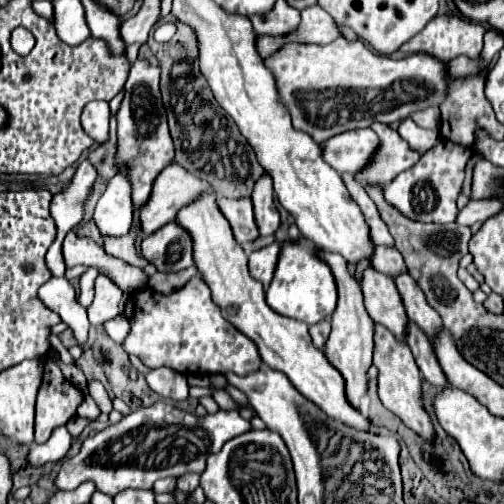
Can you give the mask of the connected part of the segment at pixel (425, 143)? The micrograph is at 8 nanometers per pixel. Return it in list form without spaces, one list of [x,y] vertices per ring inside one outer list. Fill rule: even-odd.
[[[405,118],[399,124],[399,134],[403,136],[403,140],[407,140],[411,144],[411,148],[415,148],[417,152],[427,152],[431,150],[437,142],[439,142],[439,132],[435,130],[425,130],[421,126],[417,126],[411,118]]]

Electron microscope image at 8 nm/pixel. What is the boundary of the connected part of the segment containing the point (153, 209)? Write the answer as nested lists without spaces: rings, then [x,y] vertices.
[[[175,160],[155,178],[151,200],[143,206],[141,226],[145,234],[159,230],[163,224],[175,220],[179,208],[195,202],[199,196],[213,192],[213,186],[205,180],[199,180]]]

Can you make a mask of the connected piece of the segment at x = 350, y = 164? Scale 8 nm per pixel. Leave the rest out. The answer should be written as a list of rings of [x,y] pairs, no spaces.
[[[371,128],[349,130],[325,140],[321,144],[321,156],[339,174],[355,174],[359,168],[363,168],[363,164],[367,164],[377,144],[377,136]]]

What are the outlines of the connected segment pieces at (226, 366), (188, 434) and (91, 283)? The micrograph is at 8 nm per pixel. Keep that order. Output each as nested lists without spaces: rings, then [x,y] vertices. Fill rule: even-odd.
[[[197,274],[183,288],[161,294],[147,288],[135,290],[131,294],[133,314],[129,318],[131,330],[123,340],[123,350],[135,354],[149,368],[173,368],[183,374],[225,374],[233,372],[237,376],[247,376],[263,366],[257,346],[239,332],[231,322],[221,316],[221,310],[211,298],[211,292]]]
[[[155,402],[151,406],[141,406],[135,412],[127,414],[121,422],[111,424],[111,426],[99,430],[97,434],[89,436],[83,442],[79,454],[73,456],[71,460],[63,462],[63,466],[59,470],[59,476],[55,480],[55,486],[59,490],[71,490],[71,488],[77,488],[81,482],[91,480],[97,486],[99,492],[105,492],[109,496],[115,496],[117,492],[121,492],[125,488],[147,488],[149,490],[149,488],[153,488],[153,482],[159,480],[159,478],[167,478],[167,476],[179,478],[179,476],[189,474],[189,472],[201,474],[205,470],[207,456],[219,452],[221,446],[227,440],[231,440],[233,436],[239,436],[247,430],[251,430],[251,424],[247,420],[243,420],[239,416],[239,412],[235,412],[235,410],[219,410],[215,414],[195,416],[195,414],[179,410],[171,404],[165,404],[165,402]],[[163,430],[167,430],[167,452],[153,452],[153,448],[149,448],[149,442],[153,440],[151,432],[163,432]]]
[[[89,268],[87,272],[83,272],[79,276],[79,302],[87,308],[93,300],[93,294],[95,294],[95,278],[97,278],[97,272],[95,268]]]

